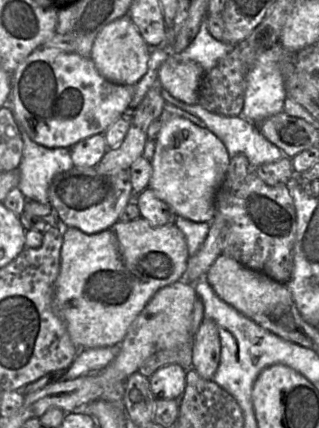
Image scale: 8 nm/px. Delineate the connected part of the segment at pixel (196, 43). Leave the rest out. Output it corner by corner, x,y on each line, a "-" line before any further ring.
204,19
193,41
180,53
171,54
179,61
192,61
206,71
215,67
235,45
215,40
209,33

